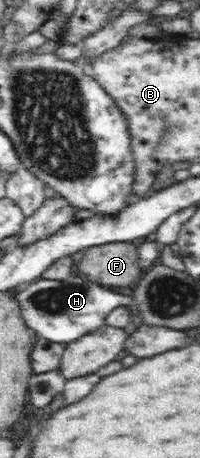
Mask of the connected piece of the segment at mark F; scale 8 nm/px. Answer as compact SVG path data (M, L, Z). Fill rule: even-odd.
M113 243L85 249L77 267L87 281L109 288L133 288L141 277L138 247Z

